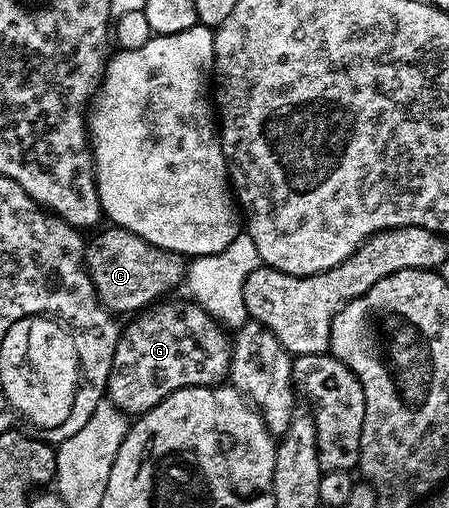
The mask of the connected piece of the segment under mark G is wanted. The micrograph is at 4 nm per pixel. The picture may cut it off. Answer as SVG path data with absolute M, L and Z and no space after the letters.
M171 300L160 301L152 308L140 313L134 317L128 326L122 327L119 335L119 343L117 344L117 352L113 356L113 368L111 375L107 381L106 397L110 399L111 403L121 410L127 416L138 416L149 412L161 400L165 400L165 396L169 396L173 392L177 392L181 388L189 388L190 386L217 386L228 381L227 373L229 372L229 364L231 363L231 344L232 339L229 337L228 331L220 326L219 321L214 318L209 312L205 311L195 302L184 300L184 302L167 302Z

